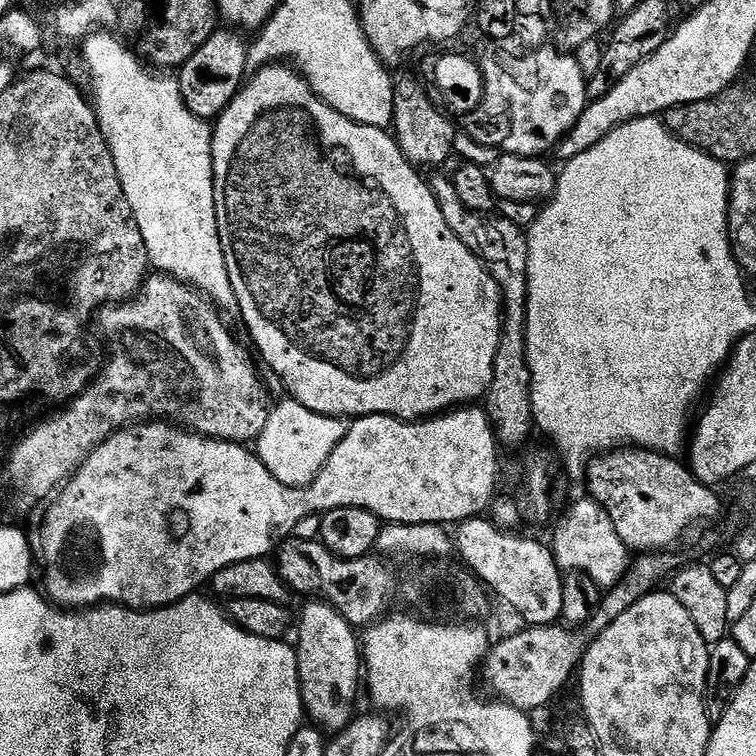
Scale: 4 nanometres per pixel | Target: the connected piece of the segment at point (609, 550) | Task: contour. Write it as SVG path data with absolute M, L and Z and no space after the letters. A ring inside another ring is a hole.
M583 498L568 508L568 513L556 528L550 539L550 547L556 564L565 573L581 572L594 582L598 582L601 590L617 587L627 577L630 567L630 550L618 538L618 530L614 530L614 522L610 522L610 514L598 506L591 498Z

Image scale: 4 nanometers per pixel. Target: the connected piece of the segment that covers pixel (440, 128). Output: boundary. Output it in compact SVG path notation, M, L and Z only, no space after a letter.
M404 76L395 81L395 86L392 128L402 154L413 166L421 169L436 168L439 164L446 163L452 156L452 147L456 144L456 128L448 121L451 119L432 101L427 87L421 81L419 84L414 77Z

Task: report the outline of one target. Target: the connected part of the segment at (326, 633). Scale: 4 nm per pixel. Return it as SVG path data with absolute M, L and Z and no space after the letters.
M313 599L298 616L294 647L298 658L300 693L307 719L328 734L337 734L357 715L356 695L362 692L362 640L334 605Z

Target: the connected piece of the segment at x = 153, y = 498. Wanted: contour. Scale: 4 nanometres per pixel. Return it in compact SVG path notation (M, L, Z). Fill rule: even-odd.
M461 406L455 410L449 410L439 416L433 416L423 420L399 420L397 416L362 416L351 421L346 438L342 442L338 442L338 446L334 450L334 454L330 454L330 458L326 462L326 466L322 466L322 470L314 478L314 482L308 485L307 488L291 488L286 486L282 482L278 482L278 478L274 478L274 474L270 474L270 470L266 470L266 466L260 461L259 456L255 451L249 450L243 444L231 444L228 440L211 440L209 436L198 436L195 432L189 432L187 430L181 430L179 427L173 426L168 422L141 422L135 426L129 426L127 428L120 429L119 432L115 432L113 436L109 436L108 439L103 440L93 452L84 459L83 464L72 473L70 479L47 501L46 507L48 509L44 512L44 517L40 520L40 525L36 529L30 532L30 541L32 543L32 559L35 567L38 569L38 584L42 589L43 595L47 597L51 603L55 604L57 608L63 608L65 610L83 610L93 606L123 606L133 610L155 610L157 608L167 608L169 604L176 604L180 600L184 600L190 595L193 595L200 587L207 585L214 574L218 574L218 570L226 570L226 566L234 566L234 562L246 562L247 560L263 560L271 557L275 553L276 549L289 539L293 535L292 532L300 523L303 522L307 516L315 517L317 514L323 514L330 510L338 510L339 508L361 508L362 510L370 510L376 516L380 517L381 521L388 524L438 524L441 526L459 525L461 522L471 520L479 517L481 514L489 511L490 505L497 495L498 489L496 489L496 483L500 480L500 452L498 447L498 441L496 433L492 431L492 424L488 421L488 413L483 407L480 406Z

